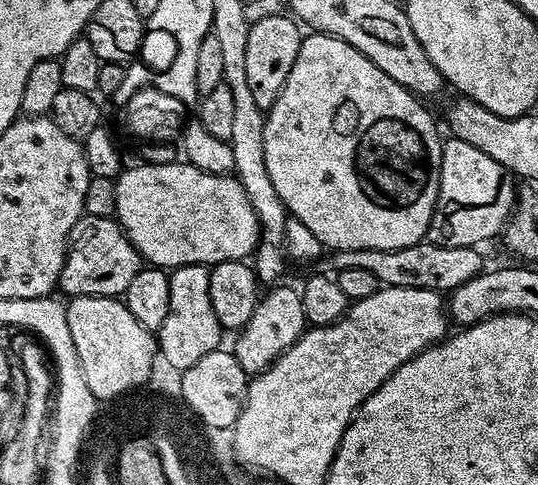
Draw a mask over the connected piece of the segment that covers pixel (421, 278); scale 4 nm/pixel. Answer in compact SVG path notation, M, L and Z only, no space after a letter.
M422 241L407 245L403 249L355 249L354 251L333 251L329 263L334 272L343 269L367 269L374 274L378 284L403 289L431 289L448 293L471 281L483 270L480 250L477 247L448 247Z

